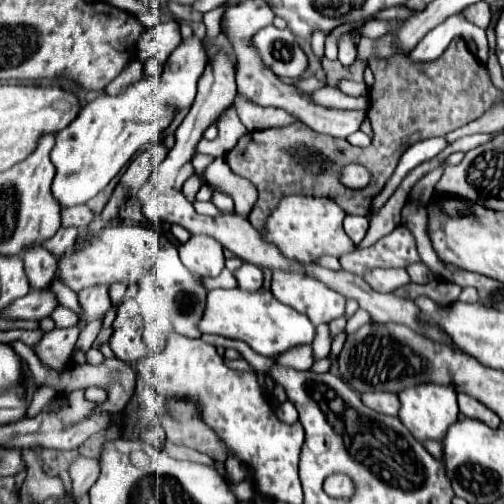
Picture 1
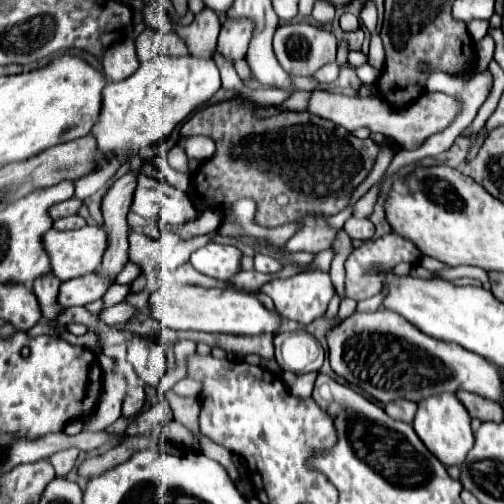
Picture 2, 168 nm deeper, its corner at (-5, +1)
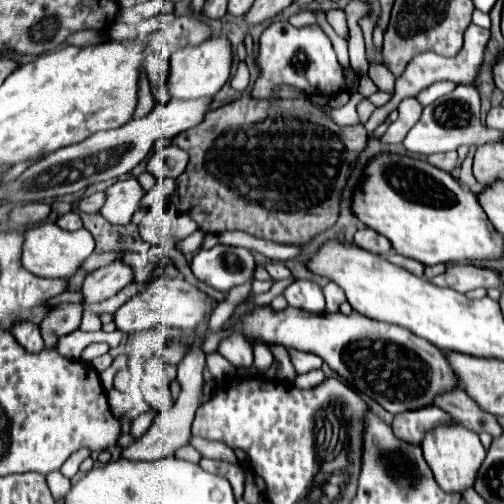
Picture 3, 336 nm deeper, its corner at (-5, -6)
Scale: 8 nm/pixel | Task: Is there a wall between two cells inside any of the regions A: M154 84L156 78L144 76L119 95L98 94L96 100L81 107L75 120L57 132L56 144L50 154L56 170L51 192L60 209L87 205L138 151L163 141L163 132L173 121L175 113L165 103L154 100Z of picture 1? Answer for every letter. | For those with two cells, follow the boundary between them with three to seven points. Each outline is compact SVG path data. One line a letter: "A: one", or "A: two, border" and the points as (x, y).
A: one

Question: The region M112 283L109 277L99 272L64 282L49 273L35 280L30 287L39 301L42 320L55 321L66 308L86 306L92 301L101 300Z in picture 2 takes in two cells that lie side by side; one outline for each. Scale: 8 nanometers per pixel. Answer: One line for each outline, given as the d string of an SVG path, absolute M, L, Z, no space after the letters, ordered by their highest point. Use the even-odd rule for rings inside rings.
M99 272L87 273L70 281L61 282L58 302L66 308L86 306L101 300L113 281Z
M49 273L47 276L35 280L30 286L37 301L39 301L39 308L41 308L42 320L44 321L58 320L58 316L65 310L58 302L61 282L52 273Z

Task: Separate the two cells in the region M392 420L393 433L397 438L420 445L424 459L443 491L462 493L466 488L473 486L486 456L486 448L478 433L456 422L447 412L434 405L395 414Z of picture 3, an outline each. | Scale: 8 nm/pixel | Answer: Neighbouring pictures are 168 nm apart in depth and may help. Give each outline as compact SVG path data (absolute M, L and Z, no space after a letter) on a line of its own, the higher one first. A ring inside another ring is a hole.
M431 405L395 414L391 425L397 438L410 444L421 445L425 433L432 430L439 422L449 419L452 419L452 416L447 412Z
M453 419L439 422L432 430L425 433L420 448L424 459L433 471L437 484L446 492L462 493L466 488L472 487L486 456L486 448L479 434Z

